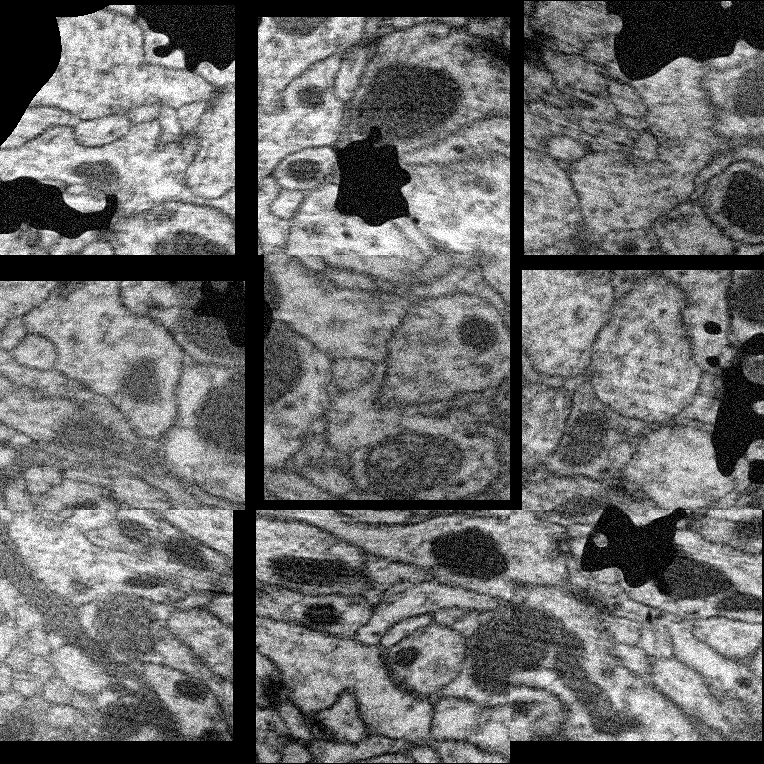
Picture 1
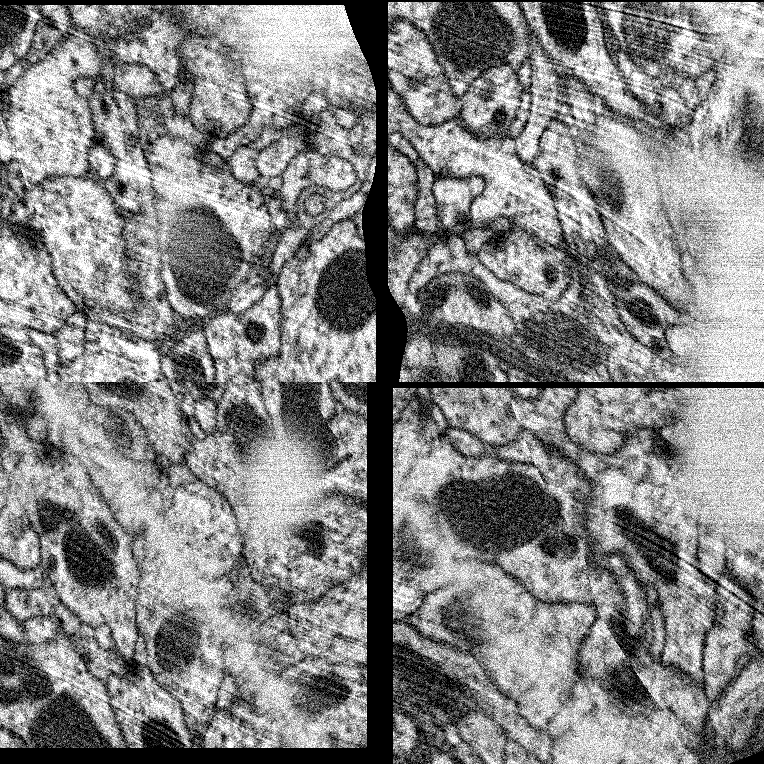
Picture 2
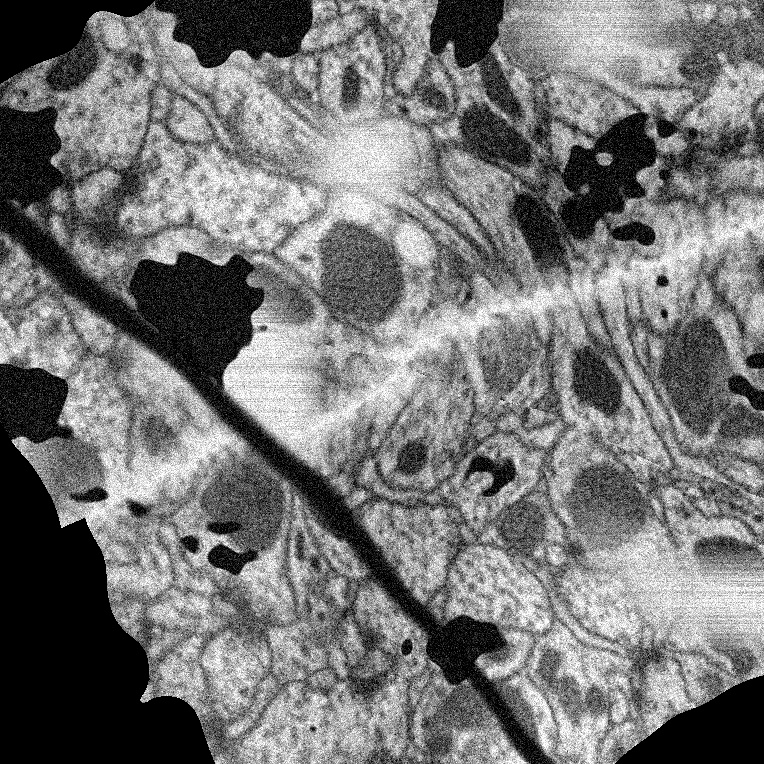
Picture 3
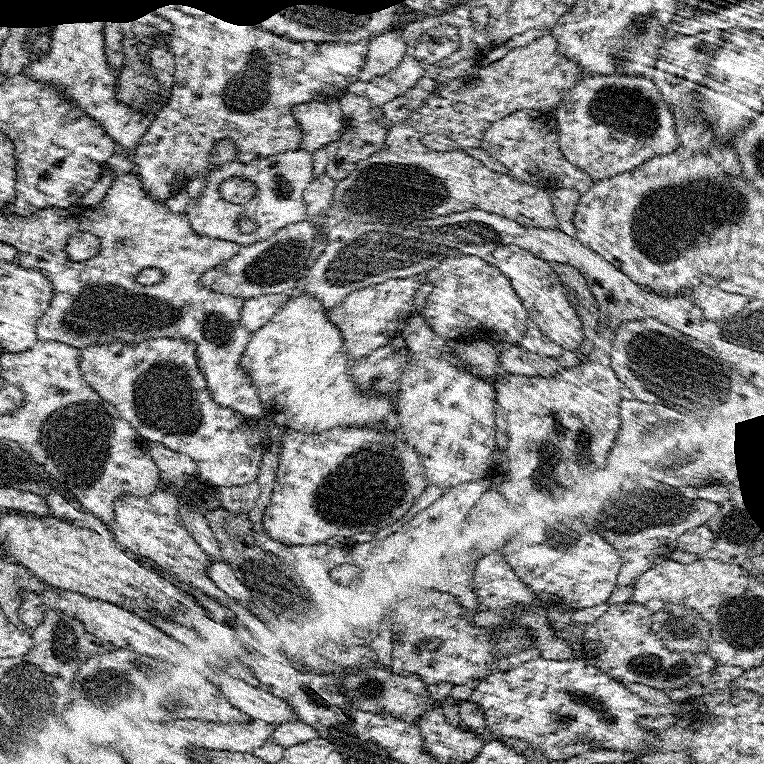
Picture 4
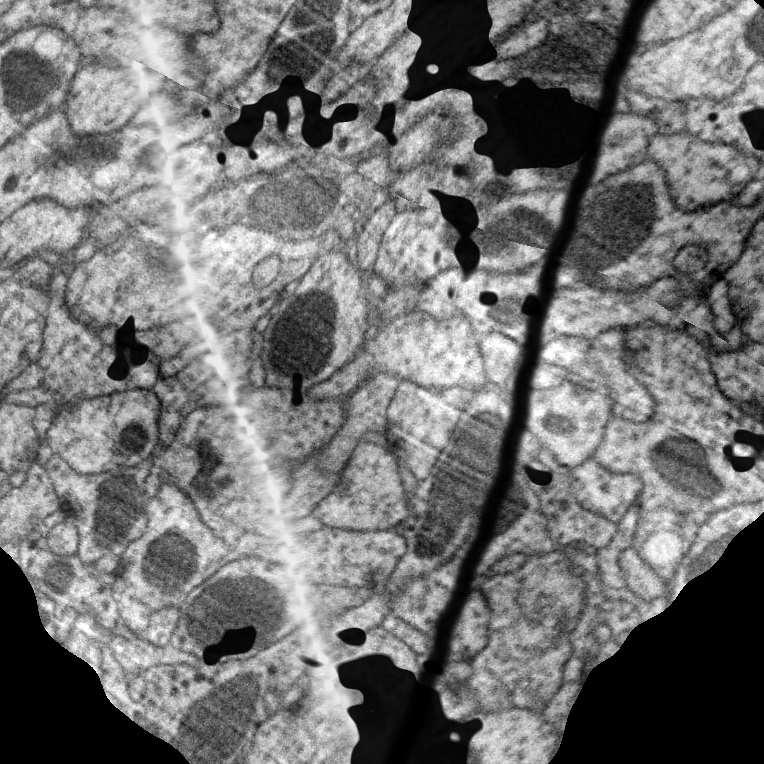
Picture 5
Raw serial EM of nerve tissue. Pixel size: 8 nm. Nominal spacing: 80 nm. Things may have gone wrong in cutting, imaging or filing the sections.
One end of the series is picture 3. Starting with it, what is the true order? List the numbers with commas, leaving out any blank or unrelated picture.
3, 1, 2, 4, 5

